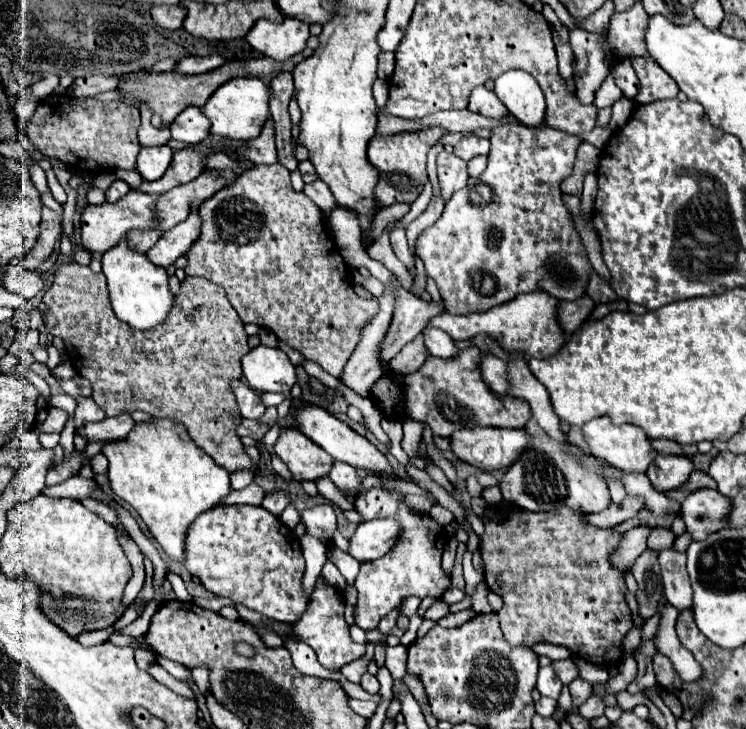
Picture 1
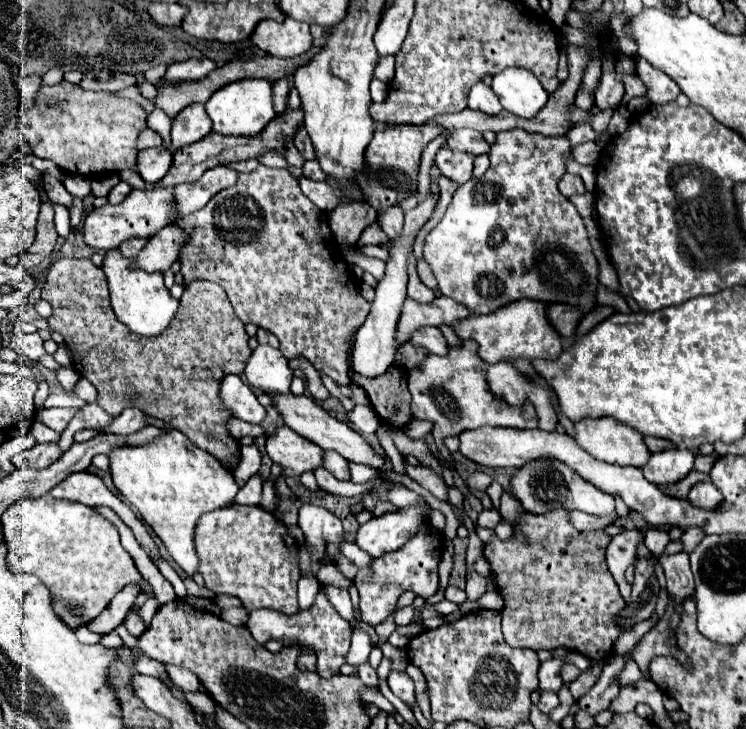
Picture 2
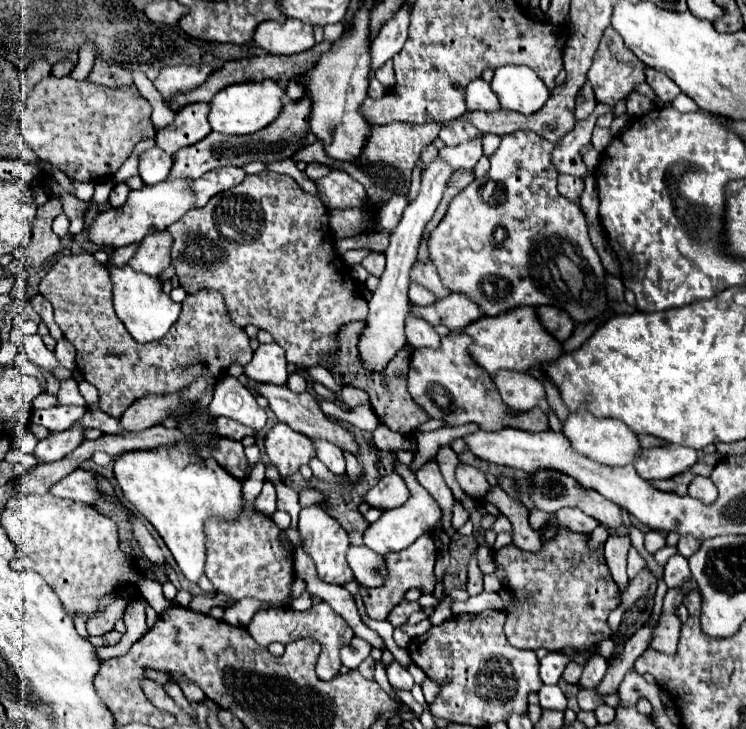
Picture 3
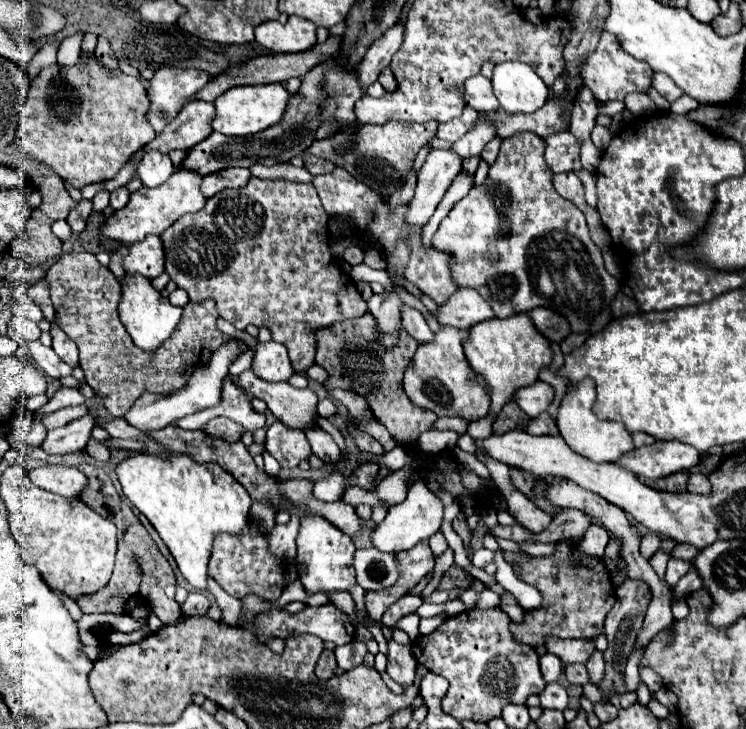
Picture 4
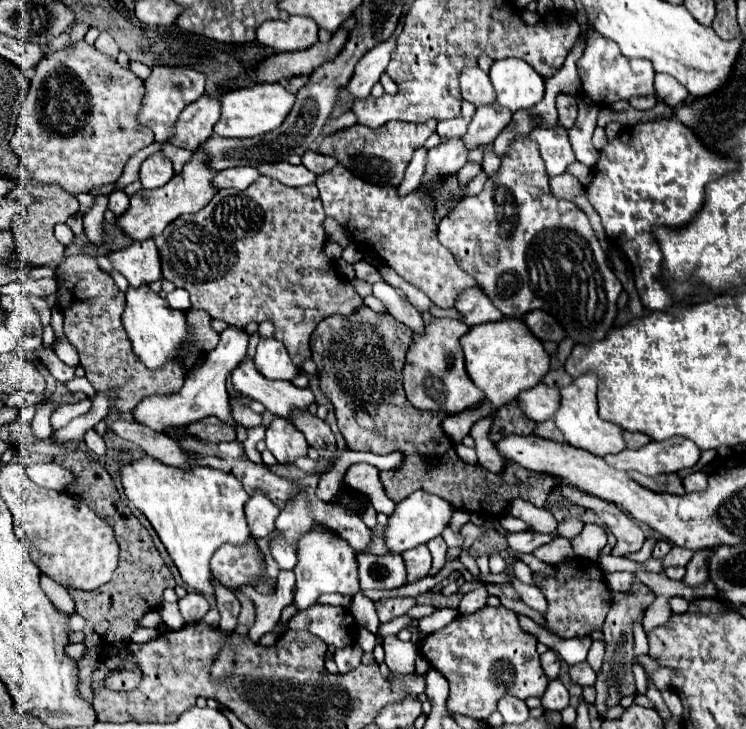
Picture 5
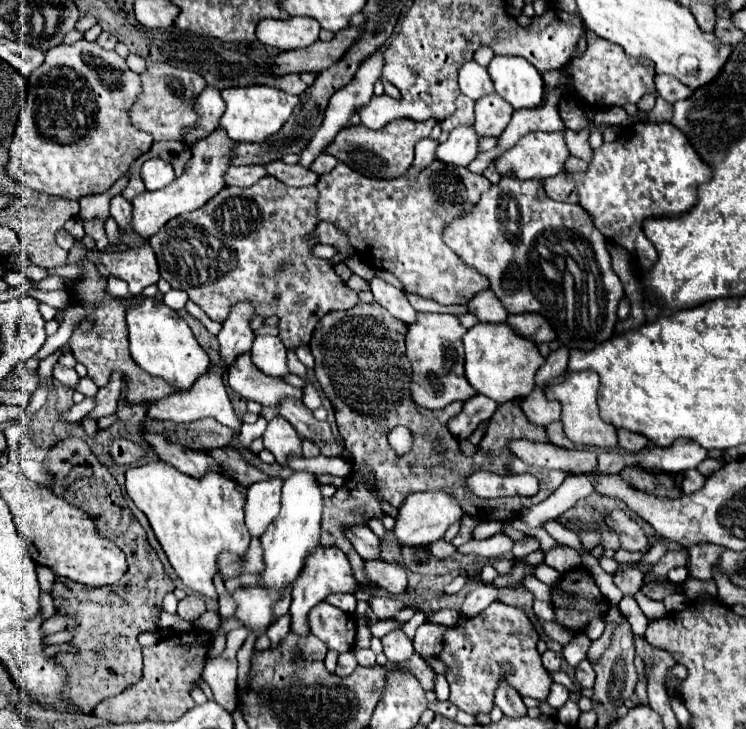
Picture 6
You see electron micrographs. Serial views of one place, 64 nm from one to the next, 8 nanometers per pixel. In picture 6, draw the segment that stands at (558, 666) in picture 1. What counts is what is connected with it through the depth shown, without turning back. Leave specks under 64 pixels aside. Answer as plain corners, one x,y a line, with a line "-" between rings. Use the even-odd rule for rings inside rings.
584,660
584,662
580,662
576,666
576,682
582,688
592,688
594,678
596,678
596,672
594,672
594,668
592,668
592,664
588,660

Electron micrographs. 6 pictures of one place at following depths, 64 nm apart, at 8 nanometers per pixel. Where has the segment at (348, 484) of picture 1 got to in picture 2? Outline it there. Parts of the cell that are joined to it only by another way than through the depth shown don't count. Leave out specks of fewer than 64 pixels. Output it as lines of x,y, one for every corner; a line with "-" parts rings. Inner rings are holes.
324,452
324,468
336,478
336,480
350,480
350,468
348,462
336,454
336,452

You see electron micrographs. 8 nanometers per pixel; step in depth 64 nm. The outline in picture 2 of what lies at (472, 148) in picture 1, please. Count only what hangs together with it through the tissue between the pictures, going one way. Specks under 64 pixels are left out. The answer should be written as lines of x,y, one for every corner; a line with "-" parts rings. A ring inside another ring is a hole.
456,130
448,138
448,146
456,152
466,152
466,154
486,154
490,150
488,142
482,138
480,132
476,130

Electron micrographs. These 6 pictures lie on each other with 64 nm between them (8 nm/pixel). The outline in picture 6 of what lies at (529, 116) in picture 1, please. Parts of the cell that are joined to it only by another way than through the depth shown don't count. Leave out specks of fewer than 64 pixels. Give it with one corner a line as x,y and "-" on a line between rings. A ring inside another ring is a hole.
494,56
488,74
494,90
514,108
534,108
542,102
544,80
540,72
524,58

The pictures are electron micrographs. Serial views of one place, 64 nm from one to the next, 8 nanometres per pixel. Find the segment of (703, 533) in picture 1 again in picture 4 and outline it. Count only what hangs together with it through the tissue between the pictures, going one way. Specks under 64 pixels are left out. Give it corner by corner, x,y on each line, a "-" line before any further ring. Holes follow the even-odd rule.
694,472
694,474
690,474
690,480
688,480
688,492
708,496
712,492
712,486
710,486
710,482
708,482
708,478
704,474
-
678,544
672,550
672,556
674,558
682,558
682,560
692,560
696,554
698,554
698,550
694,546
690,546
690,544

